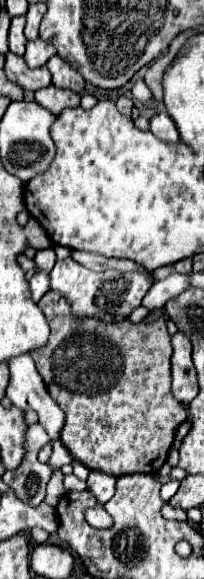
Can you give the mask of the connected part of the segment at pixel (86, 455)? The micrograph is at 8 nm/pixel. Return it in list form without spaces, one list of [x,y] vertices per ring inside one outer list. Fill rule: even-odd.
[[[49,291],[37,303],[45,313],[51,335],[45,347],[31,351],[37,371],[41,373],[49,395],[65,411],[67,421],[61,431],[61,443],[69,449],[73,459],[85,467],[103,471],[113,477],[129,473],[157,473],[167,461],[175,439],[175,427],[187,421],[187,409],[171,393],[171,337],[165,327],[163,311],[149,311],[145,321],[129,323],[101,323],[99,319],[75,319],[69,301]]]

